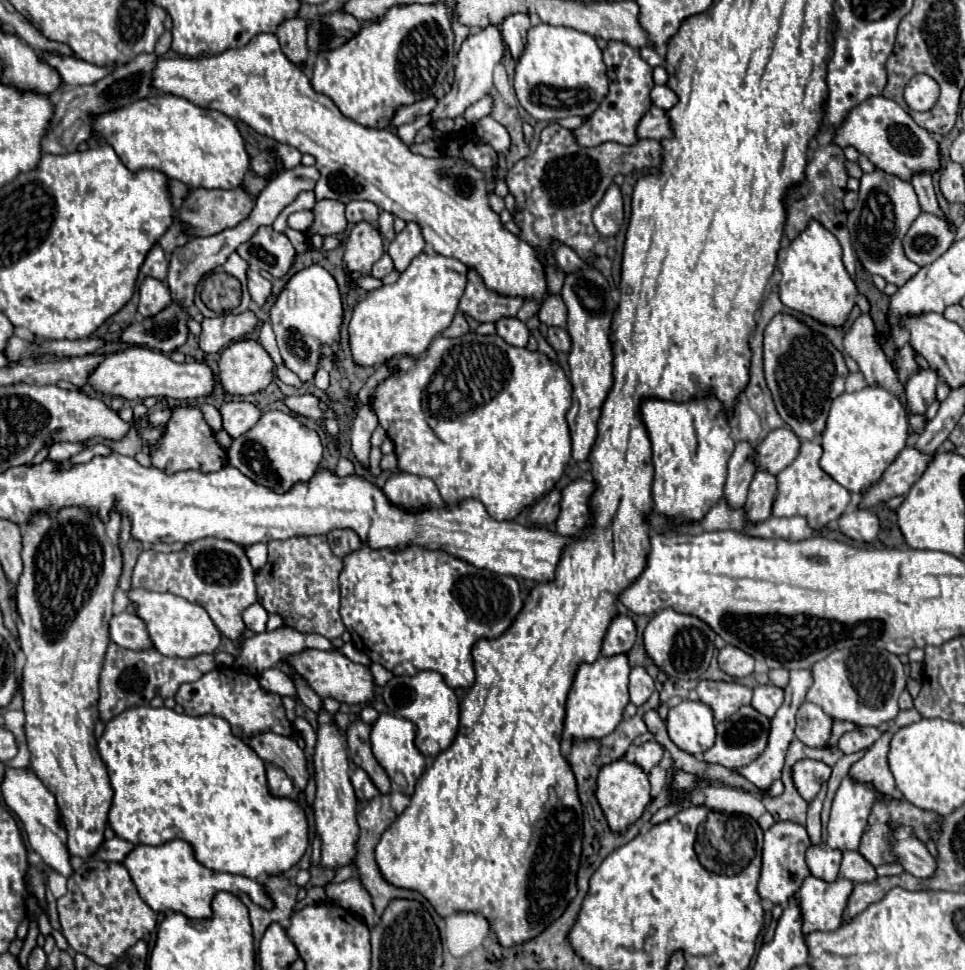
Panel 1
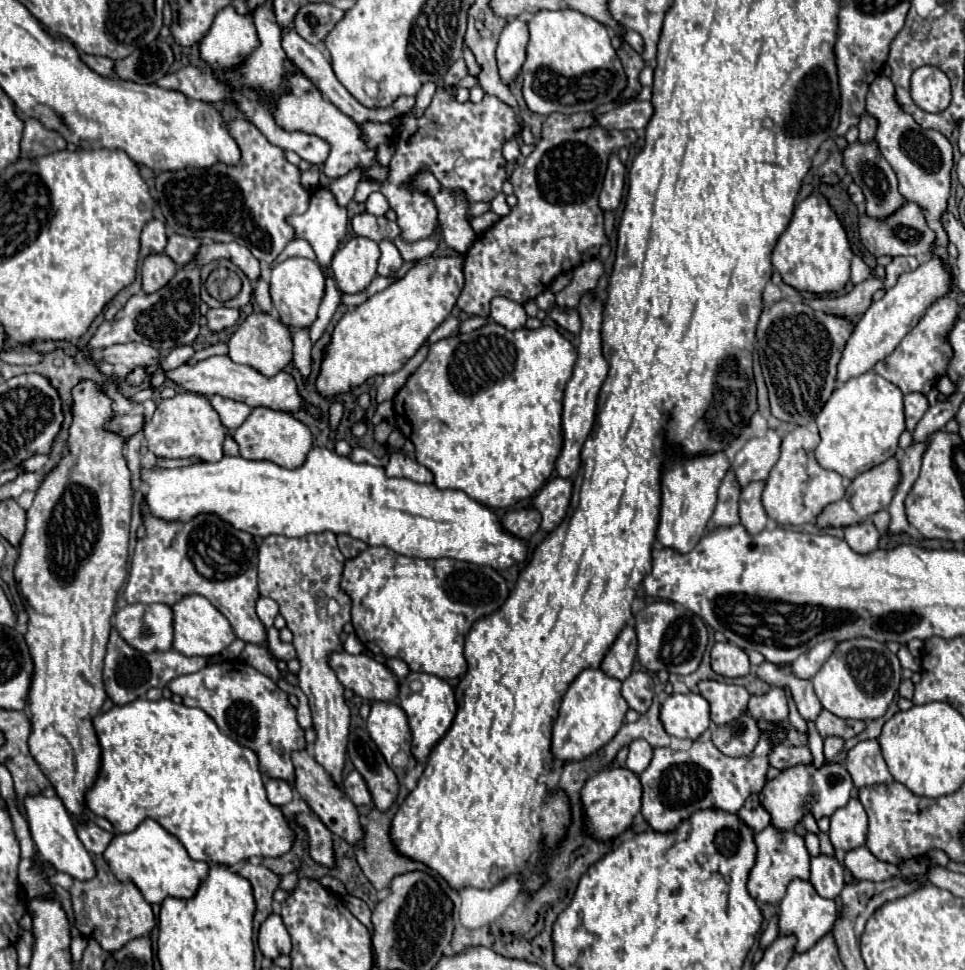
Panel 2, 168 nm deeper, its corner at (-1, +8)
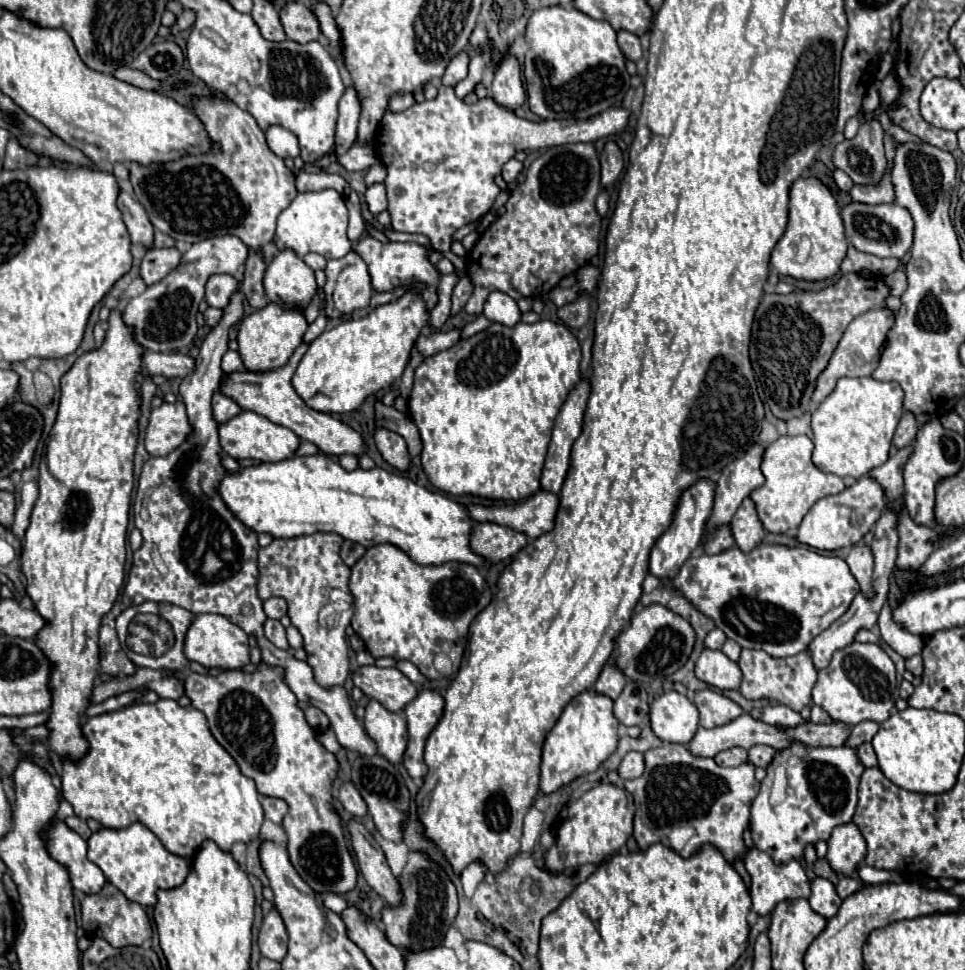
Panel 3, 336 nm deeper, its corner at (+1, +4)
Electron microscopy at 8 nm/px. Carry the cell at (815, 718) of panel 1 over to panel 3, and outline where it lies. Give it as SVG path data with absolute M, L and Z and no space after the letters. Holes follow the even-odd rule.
M743 649L739 667L743 671L743 683L739 689L743 697L779 701L795 711L801 711L803 707L811 705L811 689L817 681L817 671L811 665L811 657L807 657L807 653L775 659L775 657L767 657L767 653L763 653L763 651Z

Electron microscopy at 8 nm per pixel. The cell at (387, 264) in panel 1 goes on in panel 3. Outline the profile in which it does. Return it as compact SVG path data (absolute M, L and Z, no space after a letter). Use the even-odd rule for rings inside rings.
M363 237L359 241L359 245L355 247L355 251L365 259L365 263L369 267L371 285L373 285L375 291L387 291L387 289L395 289L403 283L423 281L427 285L427 289L423 291L423 297L427 301L427 309L433 309L433 305L437 303L439 273L427 261L427 249L423 245L415 245L415 243L381 243L373 237Z

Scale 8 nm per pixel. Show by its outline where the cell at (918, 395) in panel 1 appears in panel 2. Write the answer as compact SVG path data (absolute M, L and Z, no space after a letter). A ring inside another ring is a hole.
M909 393L905 395L905 427L907 431L913 431L915 425L921 421L923 413L929 409L927 397L921 393Z

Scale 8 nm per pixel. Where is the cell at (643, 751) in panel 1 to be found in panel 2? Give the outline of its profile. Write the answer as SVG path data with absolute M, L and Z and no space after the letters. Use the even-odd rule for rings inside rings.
M635 739L631 745L629 745L629 755L627 755L627 769L633 771L633 773L643 773L649 765L653 757L653 747L643 741L643 739Z

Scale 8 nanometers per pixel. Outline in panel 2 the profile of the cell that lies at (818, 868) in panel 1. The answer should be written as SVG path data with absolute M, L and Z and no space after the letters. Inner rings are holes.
M819 855L811 859L811 885L815 891L825 899L837 899L841 889L845 887L843 867L837 863L835 857Z

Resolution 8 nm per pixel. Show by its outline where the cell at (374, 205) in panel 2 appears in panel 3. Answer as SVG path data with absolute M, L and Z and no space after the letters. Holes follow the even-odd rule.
M375 183L375 185L367 187L365 203L367 203L367 207L373 215L379 215L381 211L387 209L387 195L385 195L385 189L383 189L383 183Z

